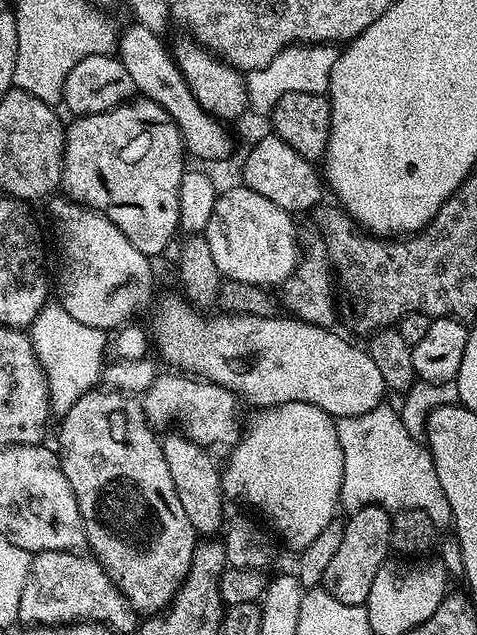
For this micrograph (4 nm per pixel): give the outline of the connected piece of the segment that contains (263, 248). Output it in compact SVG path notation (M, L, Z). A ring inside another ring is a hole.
M237 186L219 195L212 218L204 233L212 258L219 272L227 280L241 284L255 284L257 288L269 289L270 284L280 286L298 266L298 236L294 233L295 217L284 211L276 202L260 198L251 188Z

